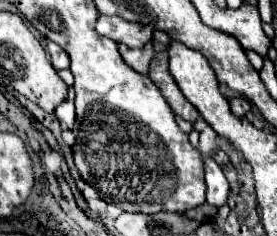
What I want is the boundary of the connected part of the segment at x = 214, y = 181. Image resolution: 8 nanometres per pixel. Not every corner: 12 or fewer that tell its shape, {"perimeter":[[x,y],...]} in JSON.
{"perimeter":[[204,157],[206,201],[212,207],[228,203],[230,185],[214,159]]}

